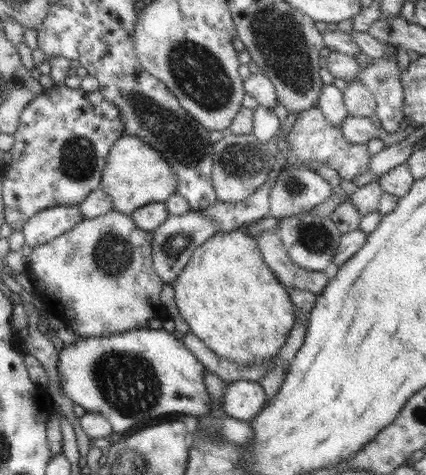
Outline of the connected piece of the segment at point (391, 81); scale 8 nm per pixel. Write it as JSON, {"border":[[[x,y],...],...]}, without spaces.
{"border":[[[397,55],[374,59],[370,66],[361,70],[356,80],[360,81],[377,102],[375,115],[381,127],[390,134],[400,131],[402,124],[404,91]]]}

